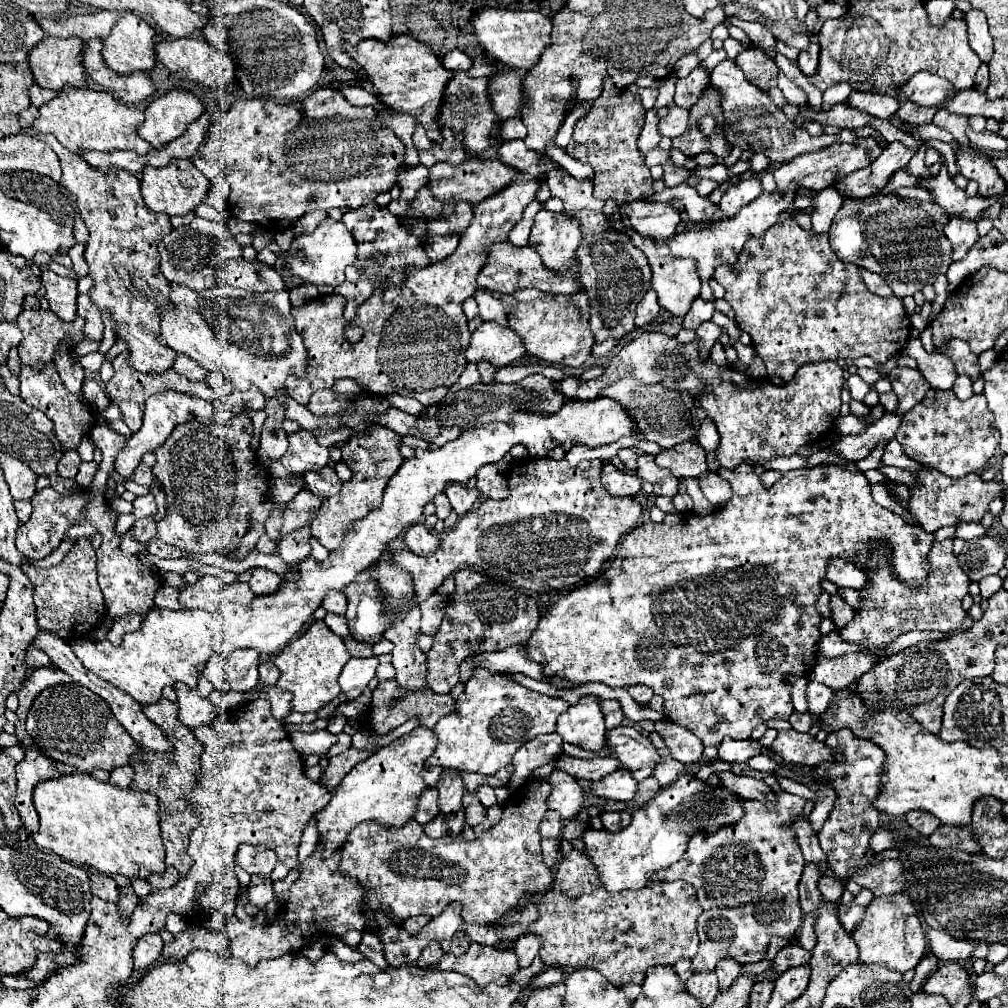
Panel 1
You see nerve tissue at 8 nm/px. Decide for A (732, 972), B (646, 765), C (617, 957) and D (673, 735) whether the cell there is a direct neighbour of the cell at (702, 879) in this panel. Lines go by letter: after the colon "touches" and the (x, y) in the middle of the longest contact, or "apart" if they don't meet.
A: touches (727, 958)
B: apart
C: touches (679, 879)
D: apart

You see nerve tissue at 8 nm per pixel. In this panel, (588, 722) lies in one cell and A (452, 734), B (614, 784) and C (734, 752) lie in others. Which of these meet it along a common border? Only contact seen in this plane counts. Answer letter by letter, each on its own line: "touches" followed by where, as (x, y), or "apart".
A: touches (559, 715)
B: apart
C: apart

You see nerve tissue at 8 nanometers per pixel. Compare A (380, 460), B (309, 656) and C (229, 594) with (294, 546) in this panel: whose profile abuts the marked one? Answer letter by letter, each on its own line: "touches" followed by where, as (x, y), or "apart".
A: touches (310, 530)
B: apart
C: apart

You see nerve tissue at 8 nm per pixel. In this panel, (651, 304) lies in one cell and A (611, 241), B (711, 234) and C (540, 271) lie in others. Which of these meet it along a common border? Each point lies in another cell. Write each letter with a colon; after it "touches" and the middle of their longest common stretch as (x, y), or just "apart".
A: touches (636, 308)
B: apart
C: apart

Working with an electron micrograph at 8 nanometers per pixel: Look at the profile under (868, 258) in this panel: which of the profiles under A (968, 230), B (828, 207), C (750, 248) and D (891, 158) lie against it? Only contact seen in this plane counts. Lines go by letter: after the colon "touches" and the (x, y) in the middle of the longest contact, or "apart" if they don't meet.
A: touches (948, 238)
B: touches (835, 215)
C: touches (838, 256)
D: touches (864, 198)

